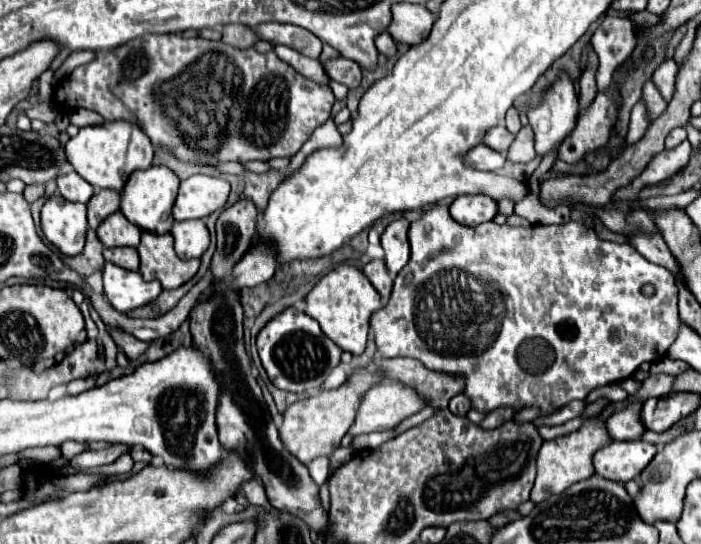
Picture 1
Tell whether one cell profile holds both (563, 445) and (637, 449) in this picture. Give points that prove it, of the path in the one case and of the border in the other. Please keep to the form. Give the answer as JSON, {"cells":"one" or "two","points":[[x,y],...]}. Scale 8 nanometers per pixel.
{"cells":"two","points":[[595,473],[595,468],[593,465],[594,454],[600,448],[602,448],[602,446],[609,444],[611,441]]}

